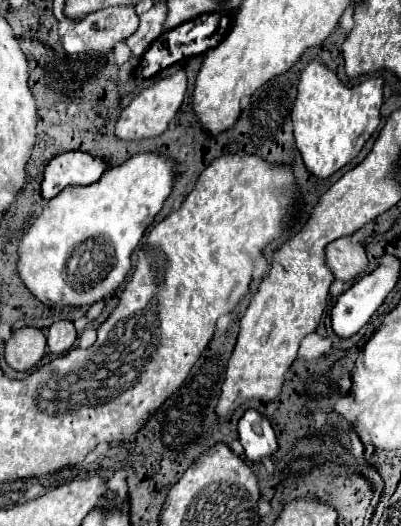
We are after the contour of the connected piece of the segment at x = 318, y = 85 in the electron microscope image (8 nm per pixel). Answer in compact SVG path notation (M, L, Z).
M311 61L299 79L297 99L291 111L295 145L303 163L317 179L327 179L359 155L367 139L379 127L379 109L383 103L383 79L371 77L359 85L341 85L337 75L325 65Z

